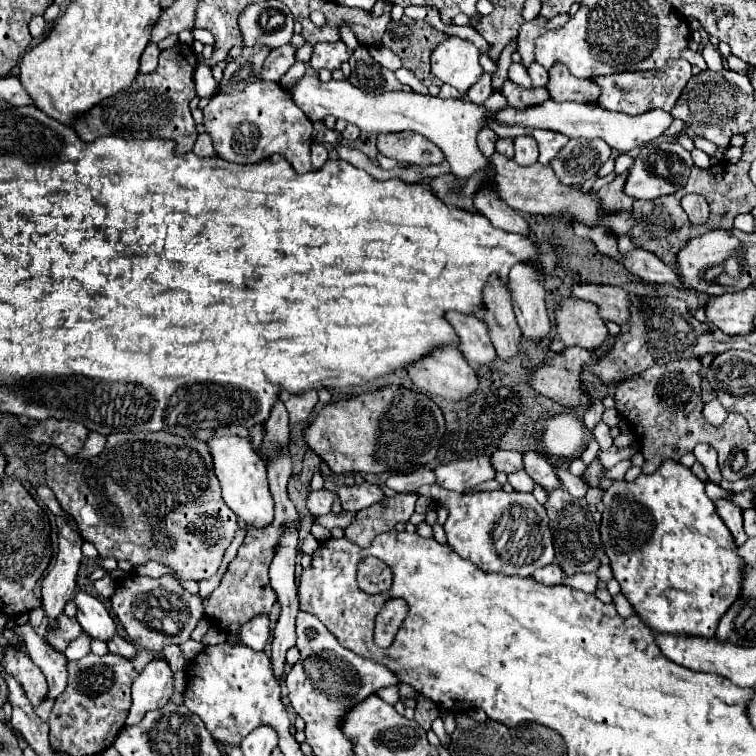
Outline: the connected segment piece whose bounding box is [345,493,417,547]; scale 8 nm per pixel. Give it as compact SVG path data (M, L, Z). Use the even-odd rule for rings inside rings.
M417 493L399 497L387 497L379 505L357 513L357 519L345 529L345 537L359 547L369 547L373 539L385 531L391 531L397 523L407 523L413 515Z

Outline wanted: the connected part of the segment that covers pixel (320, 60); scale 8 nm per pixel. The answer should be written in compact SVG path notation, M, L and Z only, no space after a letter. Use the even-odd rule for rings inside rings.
M337 41L337 43L315 43L313 45L313 57L311 57L309 65L315 71L321 71L321 69L335 71L335 69L341 67L341 63L349 61L351 53L353 51L347 49L343 41Z

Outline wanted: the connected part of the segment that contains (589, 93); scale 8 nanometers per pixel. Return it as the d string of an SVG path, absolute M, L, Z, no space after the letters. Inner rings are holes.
M555 63L549 69L547 91L553 101L577 101L577 103L595 103L599 95L599 87L593 81L573 77L563 63Z

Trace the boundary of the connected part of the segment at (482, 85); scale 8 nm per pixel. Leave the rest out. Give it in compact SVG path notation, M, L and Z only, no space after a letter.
M483 73L481 79L469 89L467 93L467 99L475 101L475 103L483 103L487 97L493 95L493 87L491 87L491 75L489 73Z

